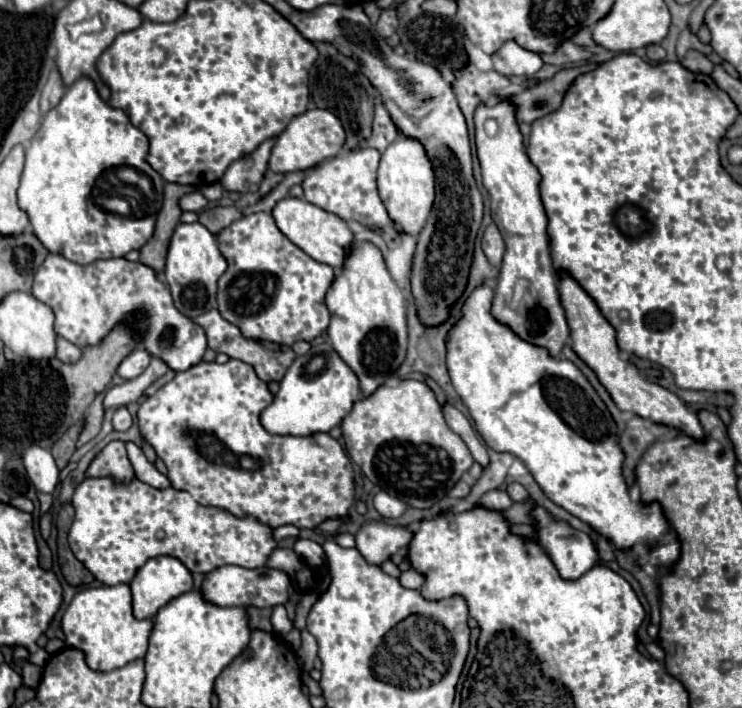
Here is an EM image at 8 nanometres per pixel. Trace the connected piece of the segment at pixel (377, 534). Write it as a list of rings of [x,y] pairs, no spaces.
[[[365,521],[355,535],[357,551],[373,565],[381,565],[401,547],[409,545],[413,531],[401,525],[389,525],[383,521]]]

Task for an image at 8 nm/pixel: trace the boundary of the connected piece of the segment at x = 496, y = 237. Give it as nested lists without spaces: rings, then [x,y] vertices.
[[[491,223],[483,233],[483,253],[487,255],[491,265],[495,265],[495,267],[501,265],[501,259],[505,253],[505,241],[495,223]]]

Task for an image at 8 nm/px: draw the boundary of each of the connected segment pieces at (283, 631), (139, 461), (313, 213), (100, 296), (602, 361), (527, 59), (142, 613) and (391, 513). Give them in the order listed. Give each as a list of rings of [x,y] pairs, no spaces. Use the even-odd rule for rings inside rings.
[[[275,607],[275,609],[273,609],[271,623],[273,623],[275,633],[281,635],[281,637],[285,637],[285,635],[293,629],[293,623],[289,621],[289,617],[287,617],[287,609],[285,609],[285,607]]]
[[[125,443],[127,445],[127,453],[129,453],[129,461],[133,465],[133,471],[135,471],[135,477],[155,489],[165,489],[171,485],[171,481],[167,479],[167,475],[159,473],[155,469],[153,463],[147,461],[147,457],[143,455],[143,451],[135,445],[135,443]]]
[[[285,197],[277,203],[273,209],[273,217],[277,221],[277,227],[281,233],[293,241],[297,247],[301,247],[311,259],[325,263],[333,269],[341,269],[345,263],[345,257],[355,241],[349,225],[343,219],[337,219],[337,215],[329,215],[327,211],[321,211],[321,207],[313,207],[311,203],[297,199],[297,197]]]
[[[49,253],[35,275],[31,293],[53,309],[55,333],[81,349],[87,345],[97,345],[117,323],[141,309],[147,309],[149,313],[149,319],[139,323],[143,329],[147,329],[147,337],[143,339],[145,349],[151,355],[161,357],[173,371],[187,371],[201,363],[207,349],[203,327],[175,309],[167,285],[159,281],[153,269],[141,265],[139,261],[105,259],[79,265],[61,255]]]
[[[557,271],[557,279],[559,279],[559,299],[561,299],[561,305],[565,309],[565,317],[567,317],[569,331],[571,331],[569,345],[595,371],[595,375],[605,385],[605,389],[609,391],[609,395],[617,403],[617,407],[621,411],[641,415],[641,417],[651,419],[655,423],[675,425],[685,435],[691,435],[695,439],[701,439],[703,437],[703,429],[699,425],[697,415],[691,413],[687,409],[687,405],[675,393],[671,393],[669,389],[665,389],[665,387],[661,387],[657,383],[645,381],[635,365],[629,365],[629,363],[625,363],[619,357],[615,329],[601,315],[601,311],[597,309],[595,301],[585,293],[585,289],[567,271]]]
[[[507,41],[497,53],[491,55],[491,59],[495,71],[501,75],[533,75],[543,67],[541,55],[531,53],[513,41]]]
[[[155,557],[149,559],[135,575],[135,579],[129,583],[133,591],[133,615],[137,619],[151,619],[157,615],[157,611],[169,603],[171,599],[179,597],[181,593],[187,593],[193,589],[193,575],[191,571],[175,557]]]
[[[379,491],[379,493],[375,495],[373,505],[375,505],[377,513],[379,513],[381,517],[385,517],[385,519],[397,519],[397,517],[401,517],[401,515],[405,513],[405,509],[407,509],[407,505],[405,505],[401,499],[391,497],[391,495],[385,493],[385,491]]]

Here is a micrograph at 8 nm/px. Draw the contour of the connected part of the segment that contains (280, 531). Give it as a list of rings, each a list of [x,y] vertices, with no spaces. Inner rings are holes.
[[[284,525],[273,530],[273,536],[276,541],[287,537],[299,537],[300,530],[294,525]]]

